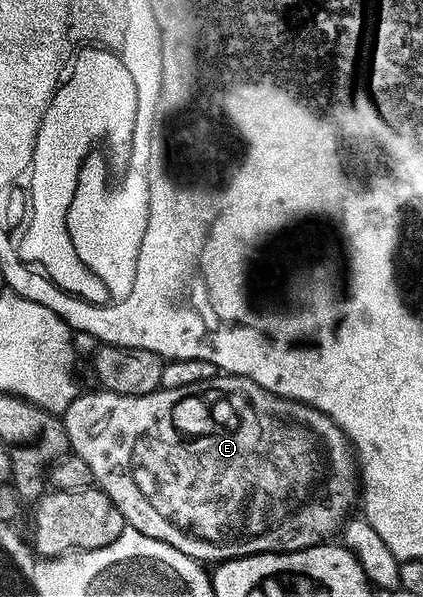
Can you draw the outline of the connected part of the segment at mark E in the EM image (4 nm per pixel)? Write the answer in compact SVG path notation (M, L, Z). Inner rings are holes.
M221 378L204 380L202 383L190 384L184 388L159 389L148 393L144 397L128 397L120 393L112 393L101 389L93 389L87 393L79 394L78 398L72 401L72 405L64 413L66 425L66 436L70 438L70 446L73 454L84 457L88 469L94 471L94 482L120 509L127 527L136 529L144 533L144 537L156 537L156 541L164 541L171 552L184 553L197 561L225 561L227 559L240 559L243 555L264 555L267 553L281 553L284 551L302 551L305 547L317 547L327 537L334 537L339 534L340 528L347 519L351 518L353 509L360 499L360 479L358 465L350 442L343 431L336 426L335 422L329 419L323 411L316 410L315 407L308 406L306 403L298 403L291 399L280 398L273 395L270 391L265 391L262 387L254 387L249 395L242 387L233 387L230 383L221 383ZM140 439L156 439L162 443L162 447L182 447L184 441L200 441L200 445L194 445L194 449L202 449L202 479L194 471L194 481L192 473L188 475L188 519L162 519L157 515L152 505L147 505L136 499L132 490L133 484L130 483L134 471L132 471L132 457L130 457L130 447L138 443Z

